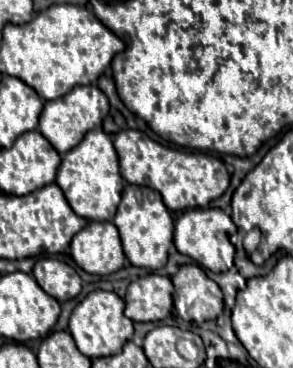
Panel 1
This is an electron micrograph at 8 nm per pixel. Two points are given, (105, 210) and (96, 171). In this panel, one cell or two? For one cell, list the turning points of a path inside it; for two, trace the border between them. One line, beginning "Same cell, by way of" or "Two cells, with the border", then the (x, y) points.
Same cell, by way of (103, 197)

